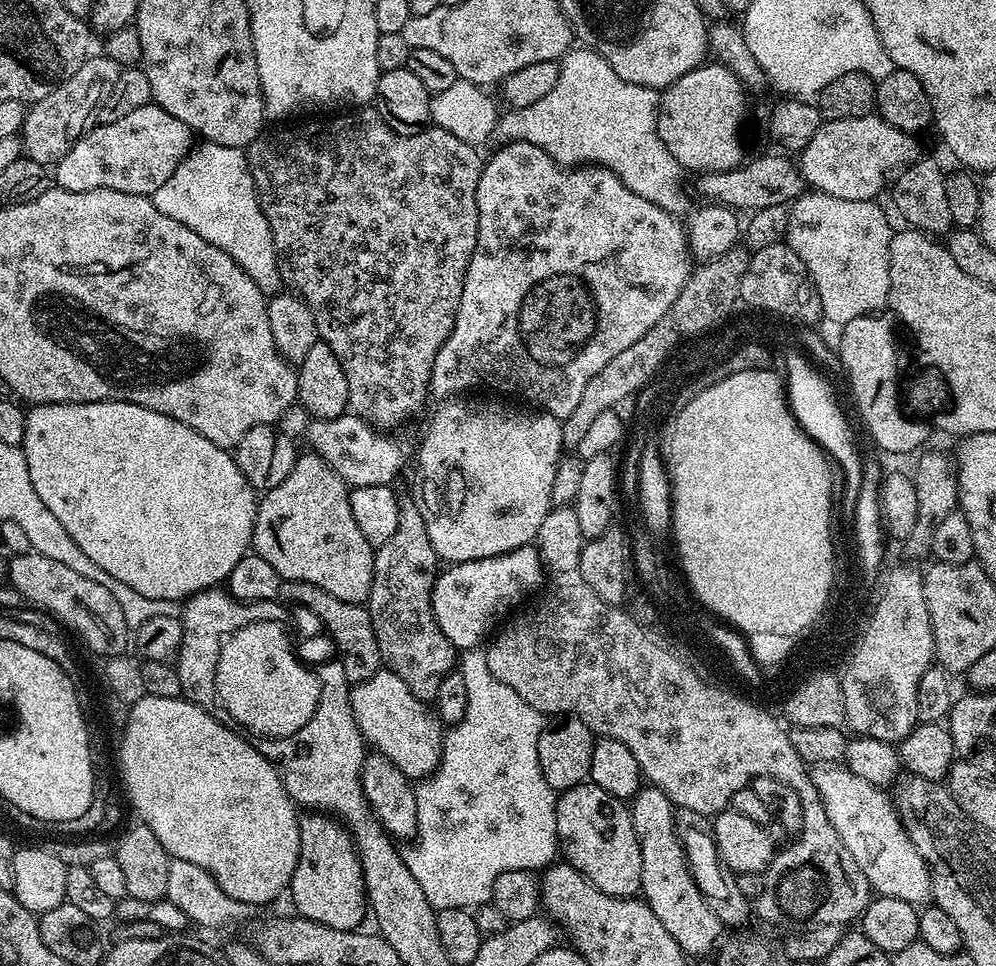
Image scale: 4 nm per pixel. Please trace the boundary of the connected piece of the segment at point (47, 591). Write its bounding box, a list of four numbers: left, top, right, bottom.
[7,550,129,658]

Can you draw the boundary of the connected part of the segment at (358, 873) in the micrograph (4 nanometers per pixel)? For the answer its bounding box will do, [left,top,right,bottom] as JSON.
[290,811,369,931]

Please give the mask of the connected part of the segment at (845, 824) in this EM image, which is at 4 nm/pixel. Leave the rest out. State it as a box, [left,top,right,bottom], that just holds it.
[811,764,932,906]

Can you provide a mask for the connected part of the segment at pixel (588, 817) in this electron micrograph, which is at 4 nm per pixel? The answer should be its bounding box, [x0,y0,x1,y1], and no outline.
[556,782,642,897]

